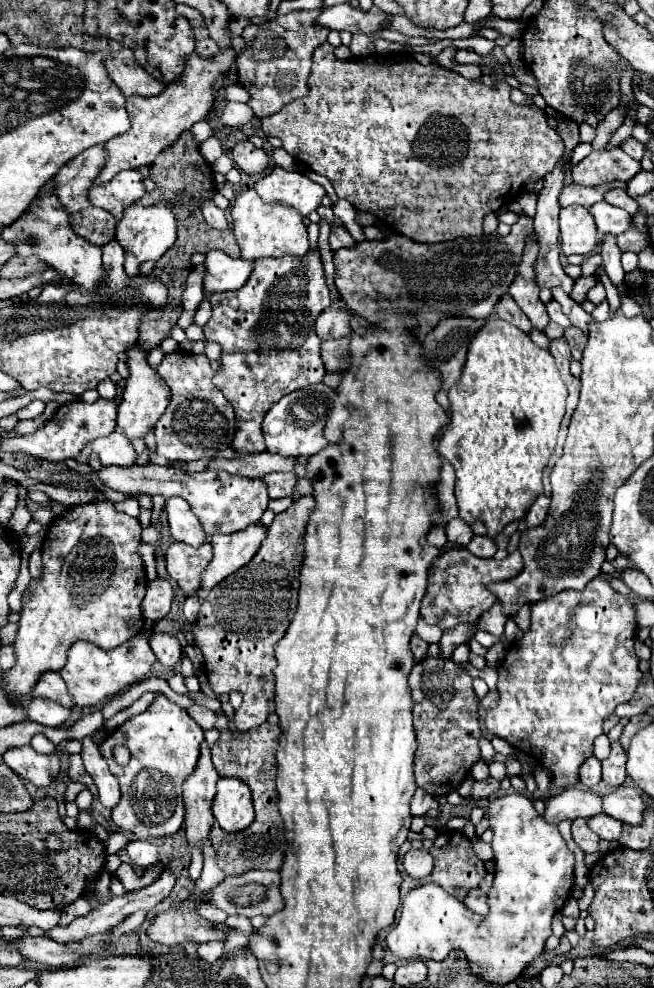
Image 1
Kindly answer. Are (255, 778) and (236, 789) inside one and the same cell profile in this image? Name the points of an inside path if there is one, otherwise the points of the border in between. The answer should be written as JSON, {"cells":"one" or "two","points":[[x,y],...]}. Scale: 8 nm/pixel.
{"cells":"two","points":[[221,777],[234,777],[243,780],[250,787],[255,808],[255,820],[251,826],[239,832],[227,833]]}

